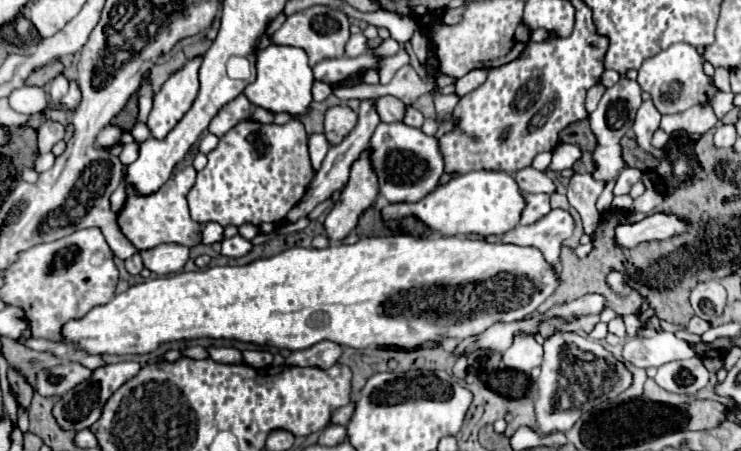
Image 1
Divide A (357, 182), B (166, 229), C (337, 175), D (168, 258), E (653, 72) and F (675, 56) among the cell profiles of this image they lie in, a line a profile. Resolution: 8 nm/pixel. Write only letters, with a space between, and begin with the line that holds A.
A
B
C
D
E F

